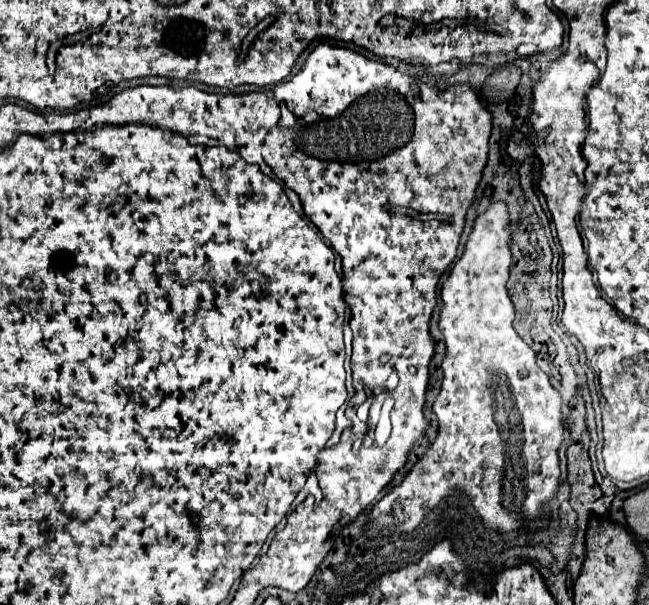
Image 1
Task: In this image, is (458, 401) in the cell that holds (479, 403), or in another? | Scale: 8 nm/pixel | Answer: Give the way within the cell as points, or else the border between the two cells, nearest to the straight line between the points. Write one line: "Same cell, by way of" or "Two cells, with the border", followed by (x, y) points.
Same cell, by way of (469, 402)

